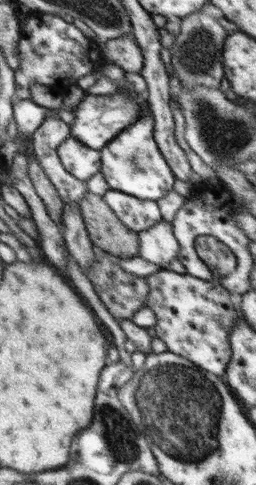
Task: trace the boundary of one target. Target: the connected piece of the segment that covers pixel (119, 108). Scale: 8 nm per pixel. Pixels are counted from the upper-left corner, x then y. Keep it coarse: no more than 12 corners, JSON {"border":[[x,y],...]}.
{"border":[[86,94],[70,136],[100,151],[143,111],[127,94]]}

